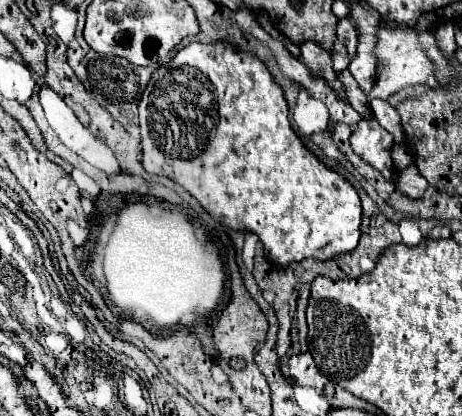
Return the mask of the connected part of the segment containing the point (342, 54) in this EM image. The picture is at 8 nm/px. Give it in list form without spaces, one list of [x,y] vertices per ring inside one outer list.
[[[342,18],[338,22],[338,38],[332,48],[332,66],[336,72],[342,72],[348,68],[356,54],[356,30],[348,18]]]

